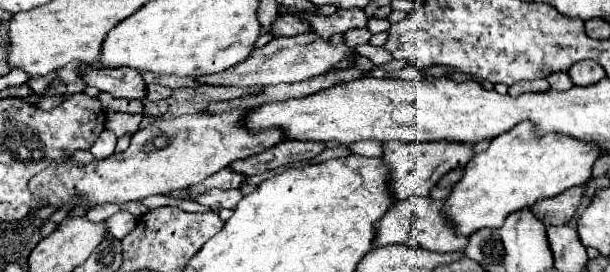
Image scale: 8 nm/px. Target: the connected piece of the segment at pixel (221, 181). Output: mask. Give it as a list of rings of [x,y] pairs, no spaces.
[[[223,168],[221,172],[217,172],[217,174],[213,174],[213,176],[205,178],[205,180],[199,182],[199,184],[189,186],[187,190],[189,190],[189,192],[205,192],[205,190],[211,190],[211,188],[221,188],[221,190],[239,188],[243,180],[245,180],[243,174],[237,174],[237,172],[233,172],[233,170]]]

